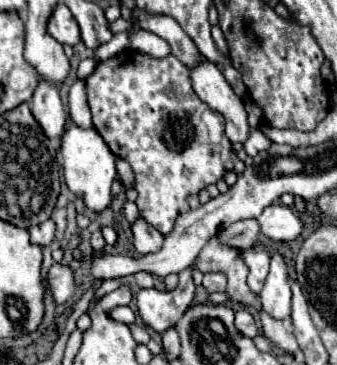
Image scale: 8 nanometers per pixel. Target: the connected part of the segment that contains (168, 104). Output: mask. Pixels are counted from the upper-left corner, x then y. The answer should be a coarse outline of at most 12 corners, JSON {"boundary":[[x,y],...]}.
{"boundary":[[125,50],[85,84],[163,236],[189,194],[245,170],[211,140],[187,66]]}

